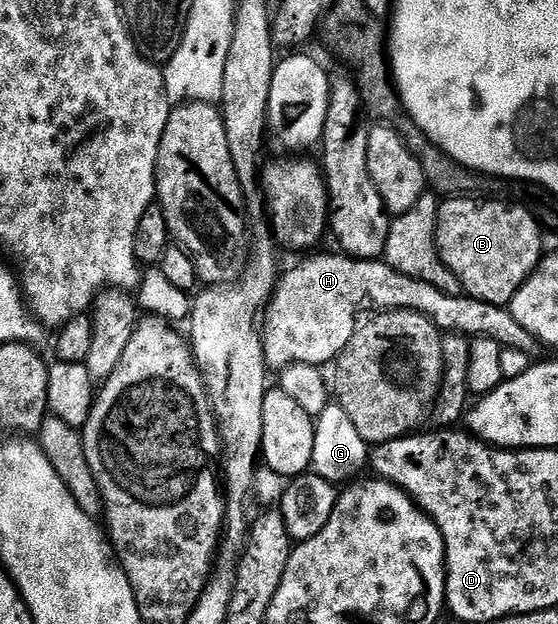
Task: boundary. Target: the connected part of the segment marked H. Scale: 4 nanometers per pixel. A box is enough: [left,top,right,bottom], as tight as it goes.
[264,252,540,368]

